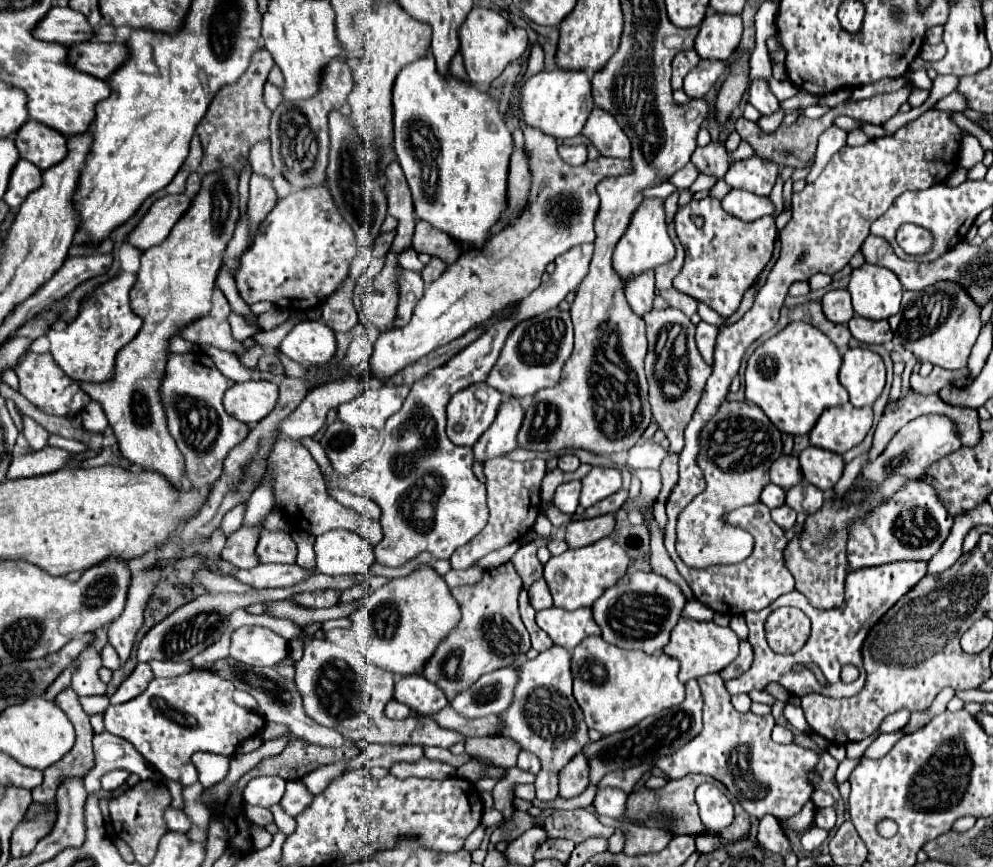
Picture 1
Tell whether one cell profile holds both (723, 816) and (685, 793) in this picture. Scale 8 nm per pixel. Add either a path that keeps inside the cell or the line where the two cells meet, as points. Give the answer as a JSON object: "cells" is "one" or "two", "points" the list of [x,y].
{"cells":"two","points":[[700,815],[698,810],[698,804],[695,800],[695,792],[698,786],[700,786],[703,783],[711,783],[721,786]]}

